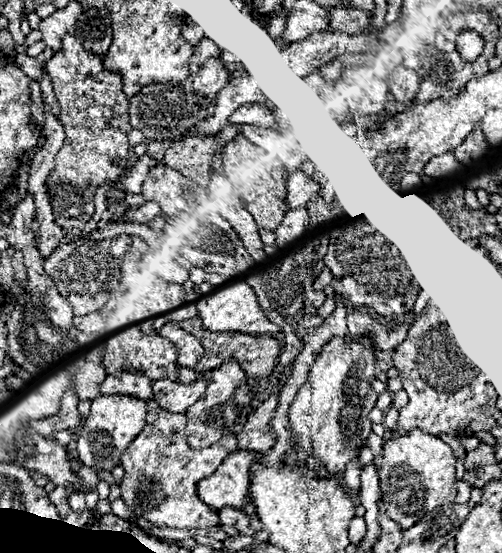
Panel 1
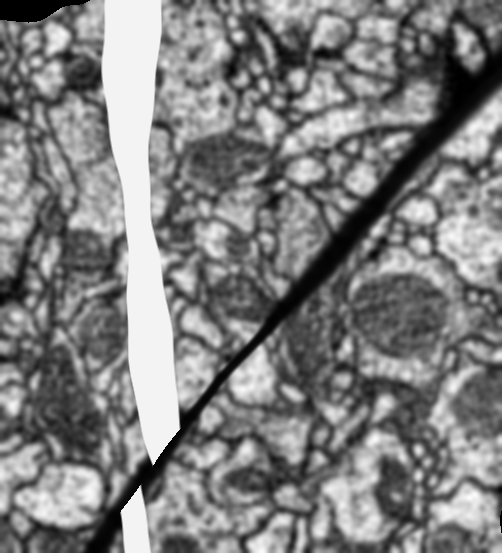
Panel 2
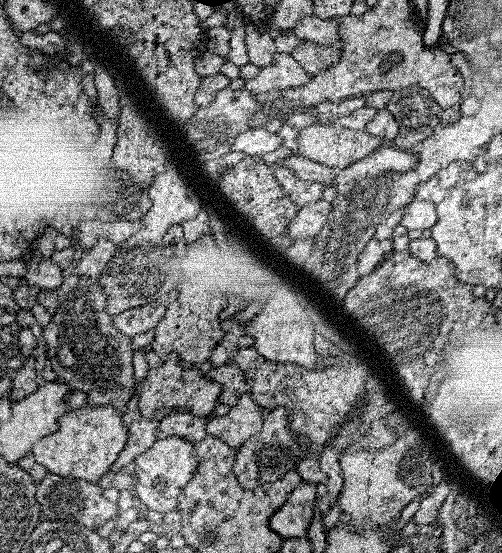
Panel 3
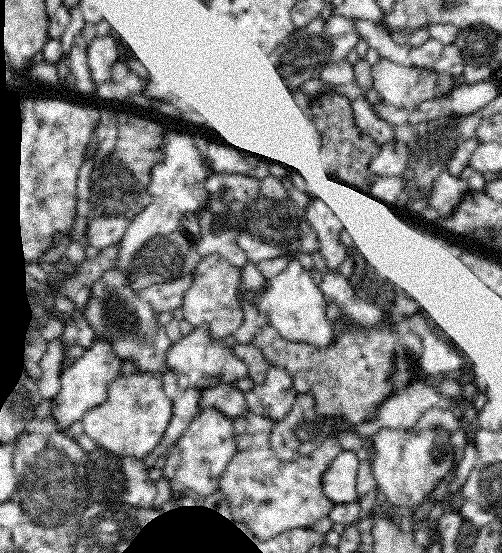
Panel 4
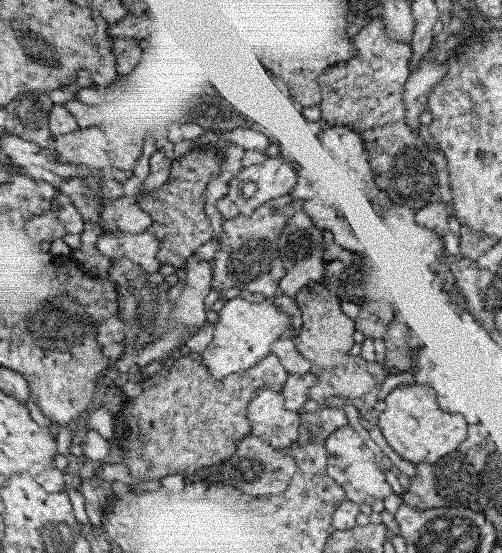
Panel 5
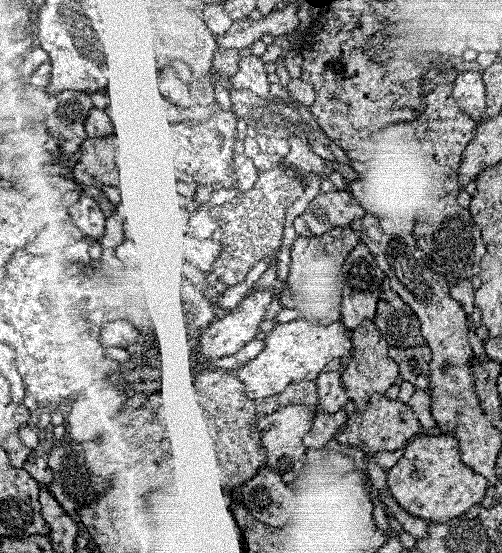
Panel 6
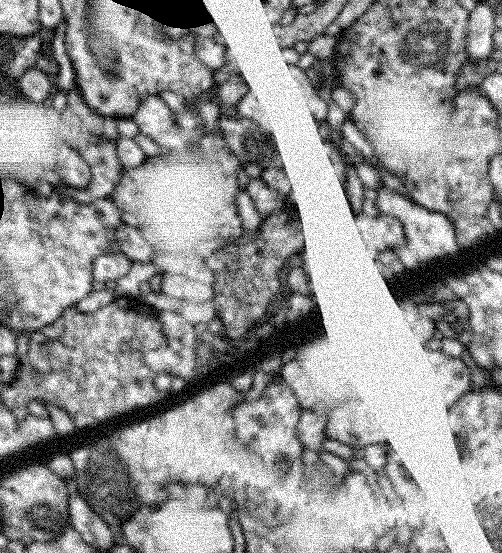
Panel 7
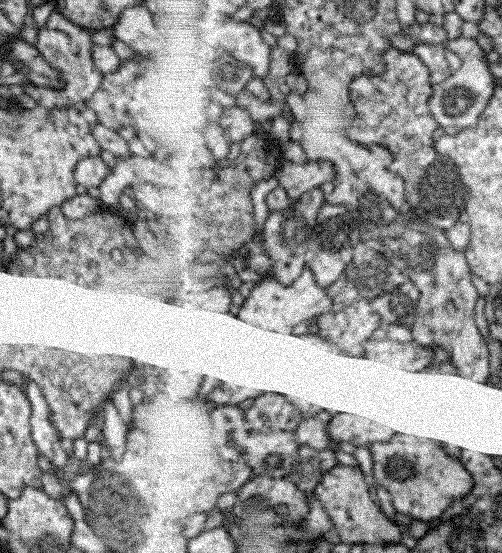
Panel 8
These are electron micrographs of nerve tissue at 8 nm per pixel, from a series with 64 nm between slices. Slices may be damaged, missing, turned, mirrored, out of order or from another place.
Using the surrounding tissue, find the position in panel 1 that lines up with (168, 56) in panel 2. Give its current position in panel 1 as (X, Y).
(120, 7)

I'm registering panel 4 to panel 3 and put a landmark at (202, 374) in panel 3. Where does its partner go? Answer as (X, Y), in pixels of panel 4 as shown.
(233, 348)

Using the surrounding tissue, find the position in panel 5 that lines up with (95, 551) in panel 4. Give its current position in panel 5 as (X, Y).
(475, 552)

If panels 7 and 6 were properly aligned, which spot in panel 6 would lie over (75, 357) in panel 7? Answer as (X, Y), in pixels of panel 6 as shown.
(18, 302)

